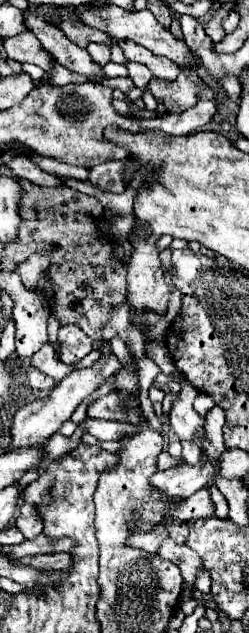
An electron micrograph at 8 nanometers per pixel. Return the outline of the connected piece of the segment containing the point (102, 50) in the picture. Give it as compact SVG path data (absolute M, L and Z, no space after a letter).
M90 42L90 44L86 46L86 50L90 52L90 56L92 56L94 62L98 62L98 64L102 64L102 66L108 62L108 46L104 46L104 44L96 44L96 42Z

